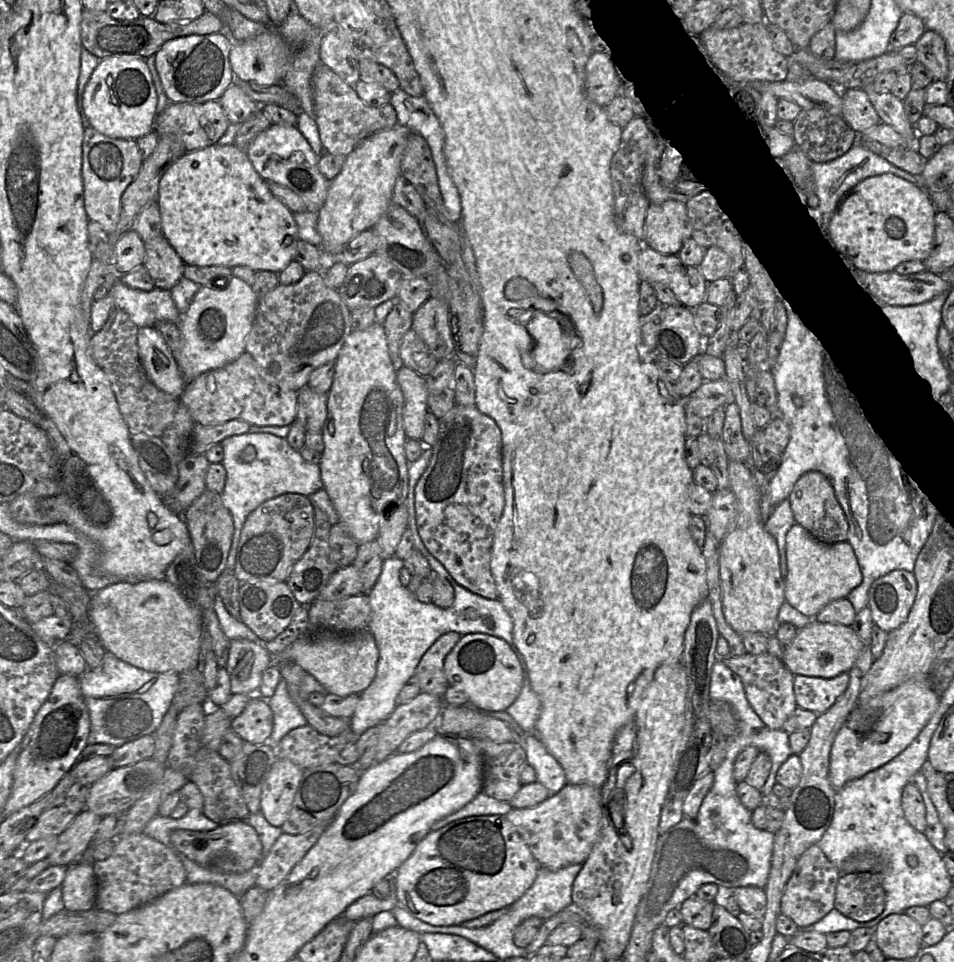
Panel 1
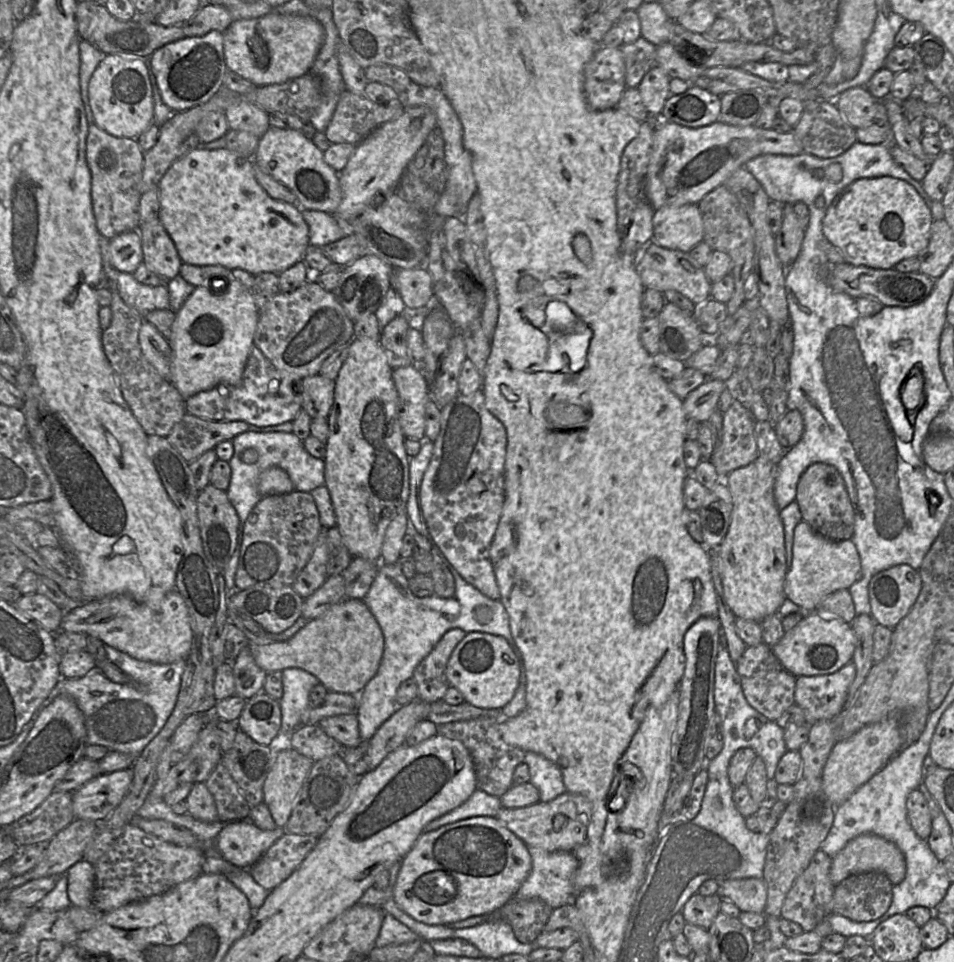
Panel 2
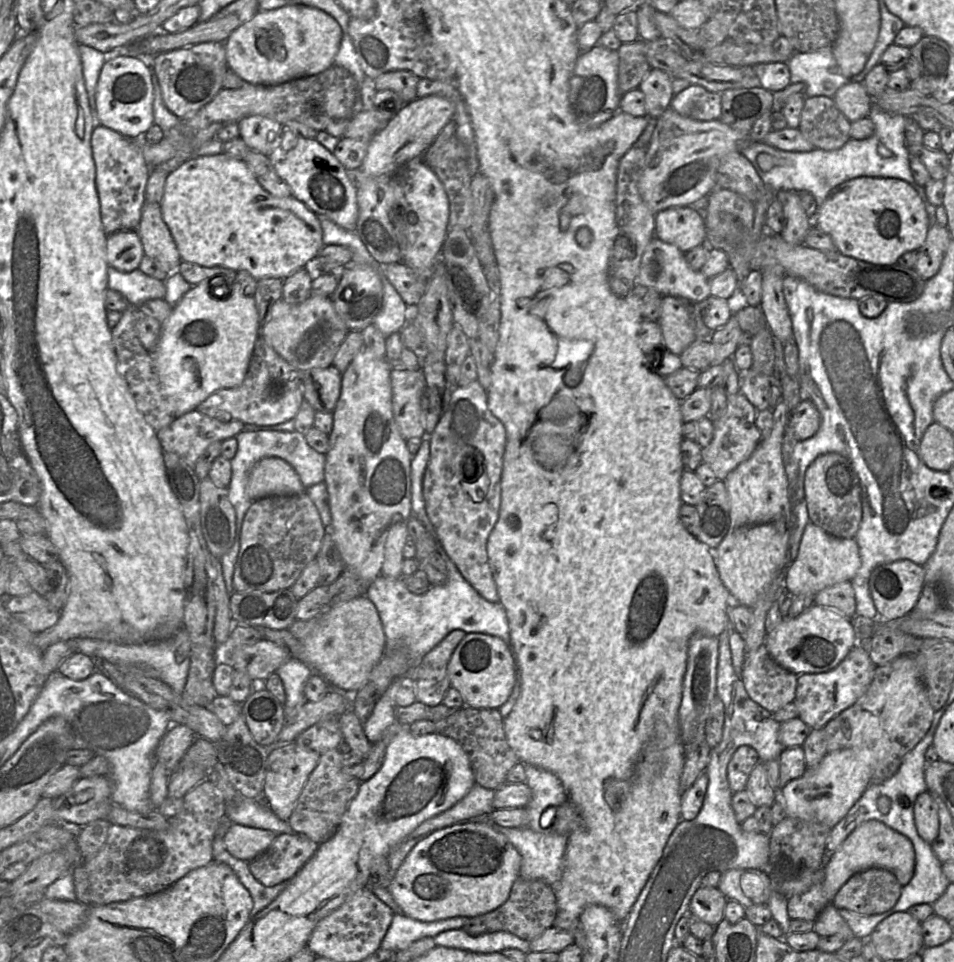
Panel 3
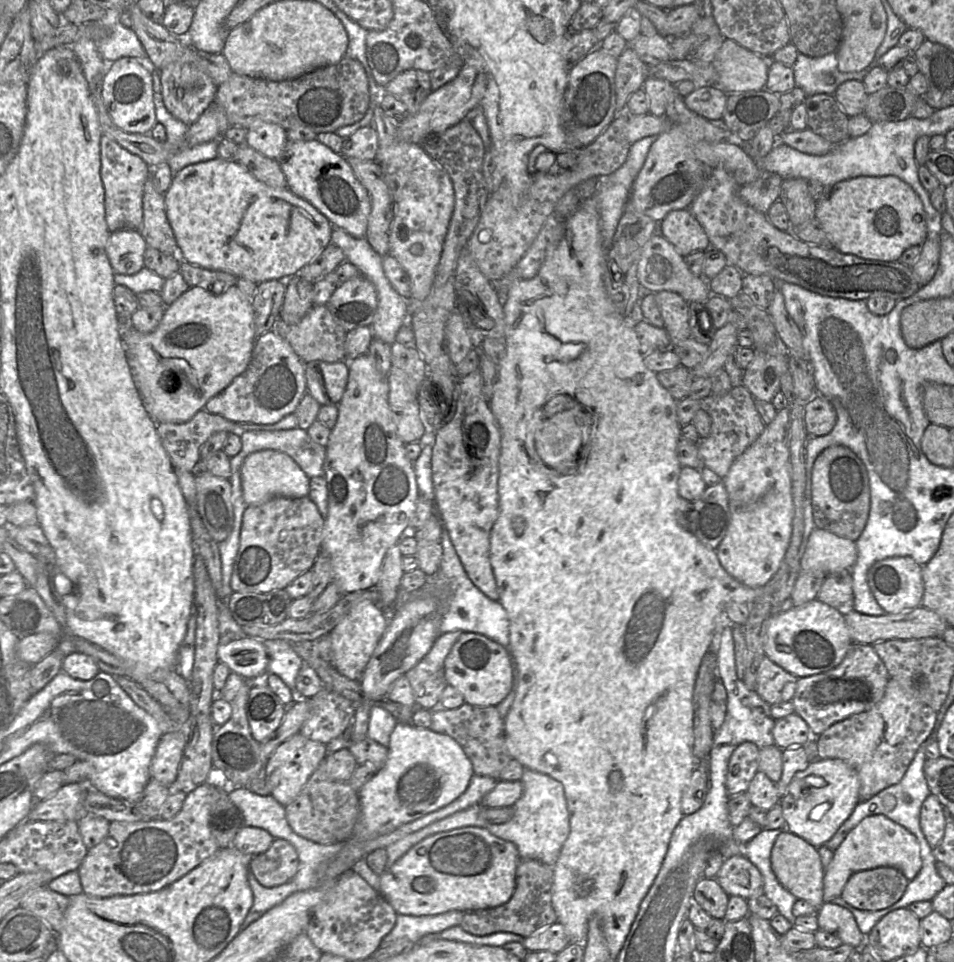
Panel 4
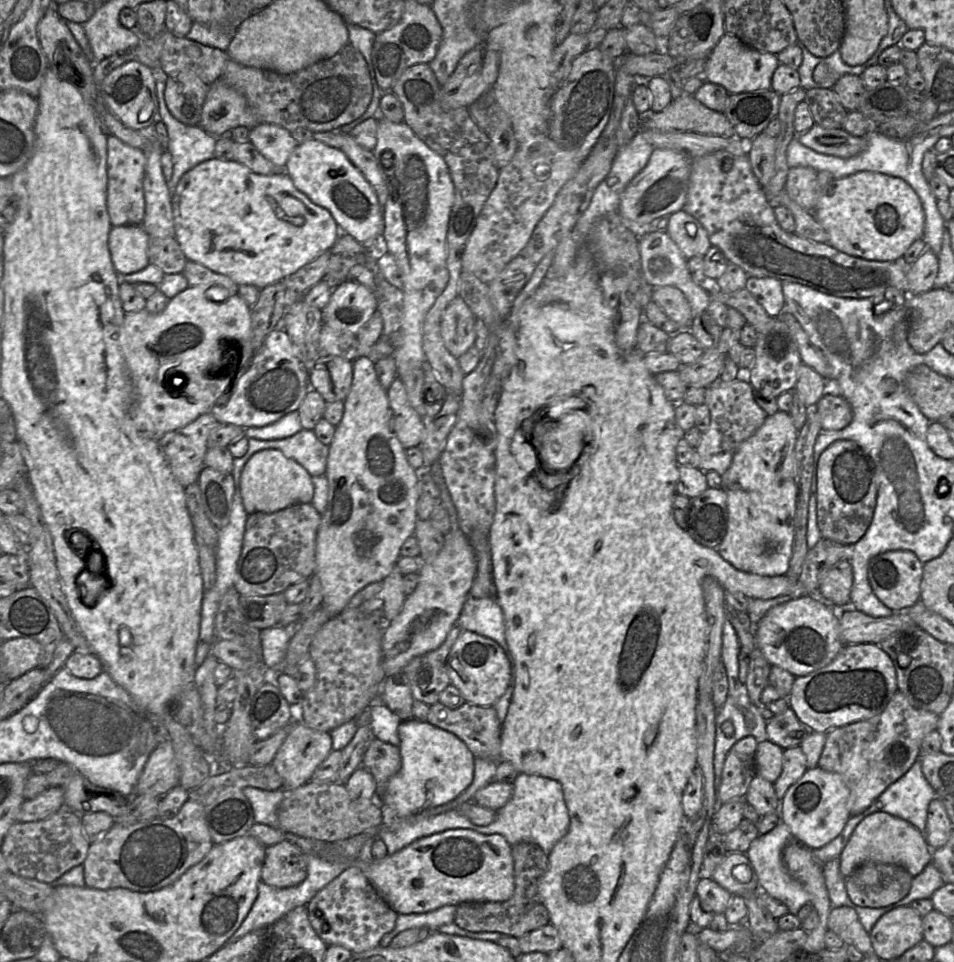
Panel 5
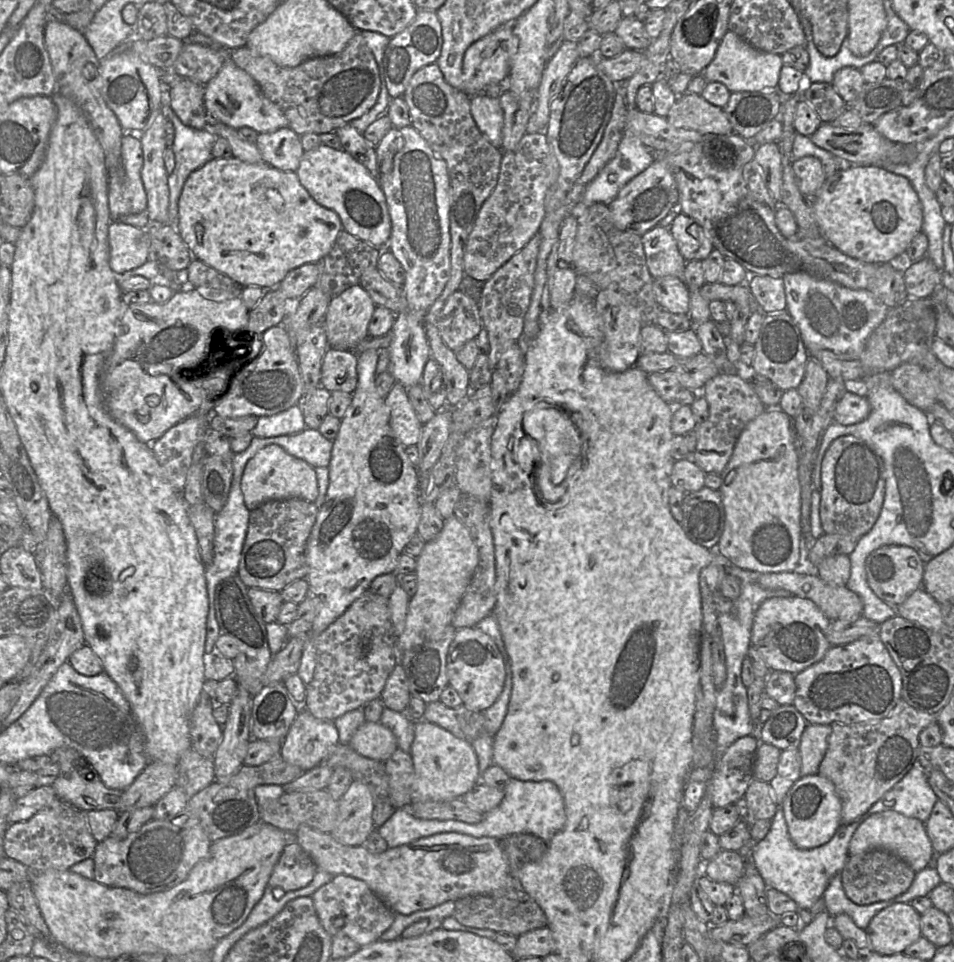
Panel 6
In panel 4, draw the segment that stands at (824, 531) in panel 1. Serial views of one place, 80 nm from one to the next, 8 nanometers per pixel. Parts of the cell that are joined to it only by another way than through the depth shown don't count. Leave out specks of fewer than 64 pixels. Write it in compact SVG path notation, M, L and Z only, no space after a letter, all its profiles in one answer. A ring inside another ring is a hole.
M833 445L824 449L812 468L813 521L818 529L856 541L865 528L870 509L868 473L861 459L848 447Z

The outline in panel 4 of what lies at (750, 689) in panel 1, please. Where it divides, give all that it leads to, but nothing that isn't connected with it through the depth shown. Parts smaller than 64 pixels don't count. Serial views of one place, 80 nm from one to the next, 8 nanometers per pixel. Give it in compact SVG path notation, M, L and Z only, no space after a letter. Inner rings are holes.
M764 656L757 671L755 692L768 705L792 700L798 678Z

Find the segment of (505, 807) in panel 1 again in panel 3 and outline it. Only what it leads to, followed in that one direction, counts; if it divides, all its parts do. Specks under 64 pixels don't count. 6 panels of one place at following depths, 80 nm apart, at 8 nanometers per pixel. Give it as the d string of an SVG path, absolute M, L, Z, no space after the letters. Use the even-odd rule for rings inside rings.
M474 784L467 795L450 809L424 821L416 827L406 839L426 836L432 831L442 829L457 823L477 820L494 811L493 799L495 790Z

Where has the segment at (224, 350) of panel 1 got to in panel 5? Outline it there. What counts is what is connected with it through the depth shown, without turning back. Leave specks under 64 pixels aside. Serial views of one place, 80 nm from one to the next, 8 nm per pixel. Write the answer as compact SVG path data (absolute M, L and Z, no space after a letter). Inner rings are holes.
M189 286L170 299L165 309L158 314L152 314L145 308L138 312L125 312L121 346L135 387L132 418L136 429L143 436L158 440L165 433L187 425L201 414L211 412L231 389L237 373L237 377L242 375L249 368L255 355L251 307L239 294L231 295L223 302L213 302L204 294L209 286ZM224 340L234 340L236 350L224 353ZM233 354L238 354L239 361L232 375L232 370L229 370L226 372L226 378L219 375L207 376L214 372L214 368L223 368L228 365L232 368Z

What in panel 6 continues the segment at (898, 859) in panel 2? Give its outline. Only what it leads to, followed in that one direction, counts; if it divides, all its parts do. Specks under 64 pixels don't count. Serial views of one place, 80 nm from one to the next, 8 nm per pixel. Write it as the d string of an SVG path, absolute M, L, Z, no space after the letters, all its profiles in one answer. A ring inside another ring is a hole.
M890 810L872 814L859 825L849 844L849 857L873 849L883 849L895 854L904 860L915 873L928 867L934 856L925 824L916 818L906 817Z

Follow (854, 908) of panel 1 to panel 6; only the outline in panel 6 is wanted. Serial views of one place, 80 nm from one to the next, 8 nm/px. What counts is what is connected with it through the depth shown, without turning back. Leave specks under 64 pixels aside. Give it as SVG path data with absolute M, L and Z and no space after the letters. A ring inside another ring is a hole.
M873 849L849 857L840 874L847 897L858 905L887 901L904 894L916 875L904 860L883 849Z

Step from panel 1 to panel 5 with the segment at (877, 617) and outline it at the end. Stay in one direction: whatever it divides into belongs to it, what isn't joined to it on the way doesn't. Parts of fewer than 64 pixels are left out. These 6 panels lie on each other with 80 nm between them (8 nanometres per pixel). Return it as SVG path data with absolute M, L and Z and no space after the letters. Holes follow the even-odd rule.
M886 551L868 565L868 581L876 597L894 612L906 611L920 600L924 564L911 551Z

